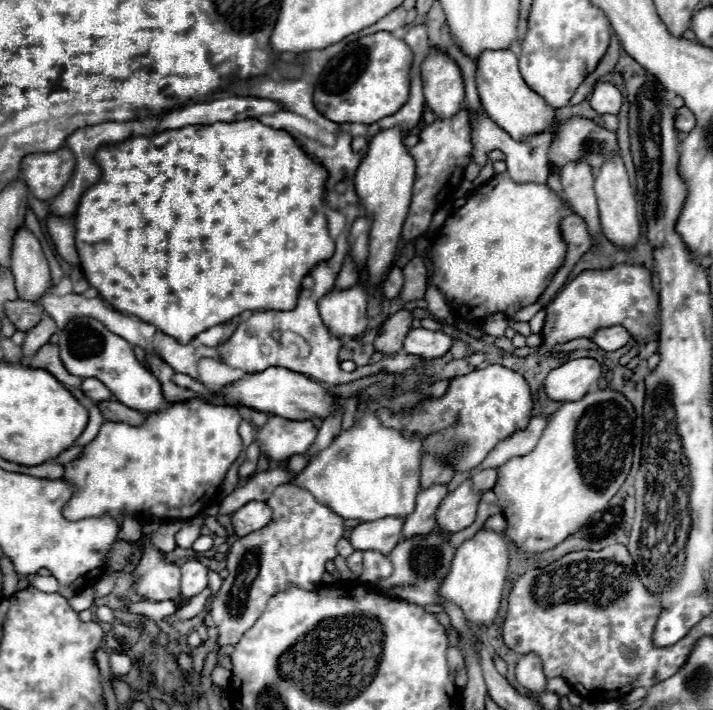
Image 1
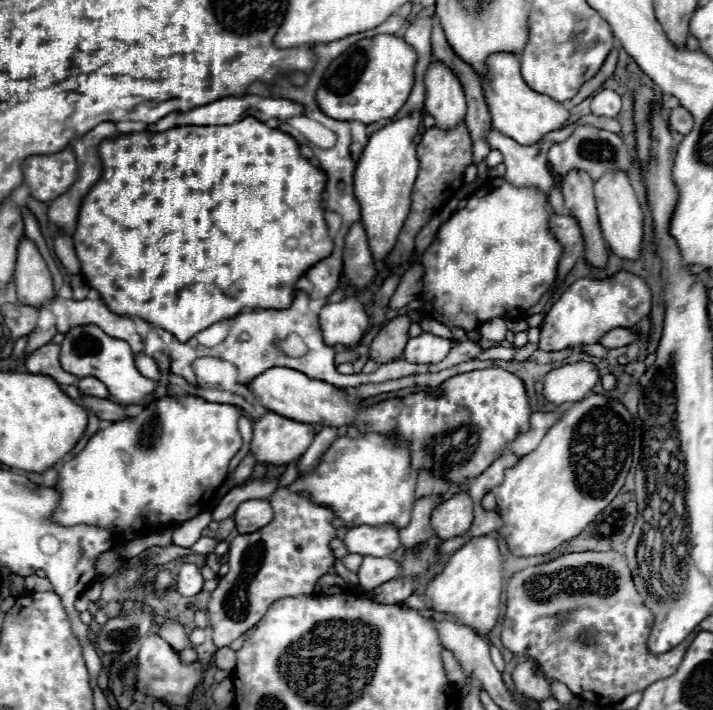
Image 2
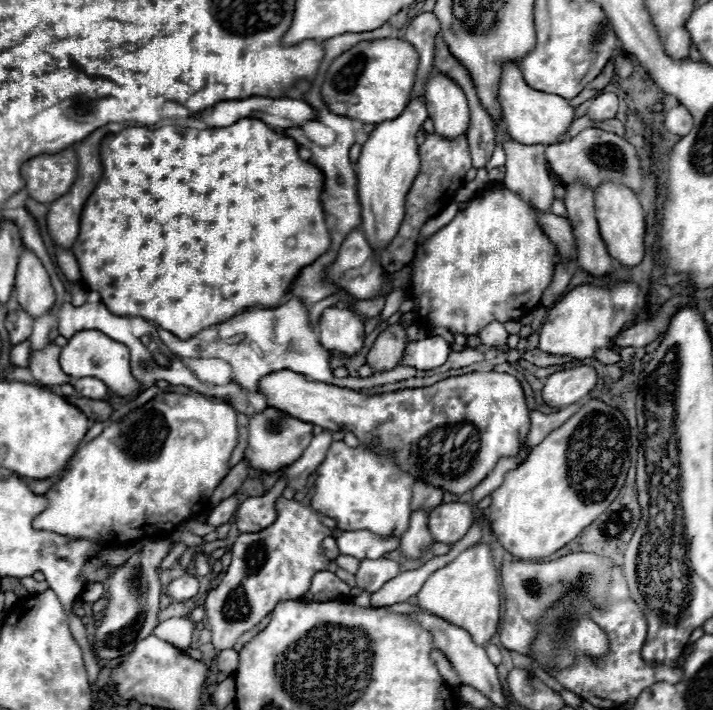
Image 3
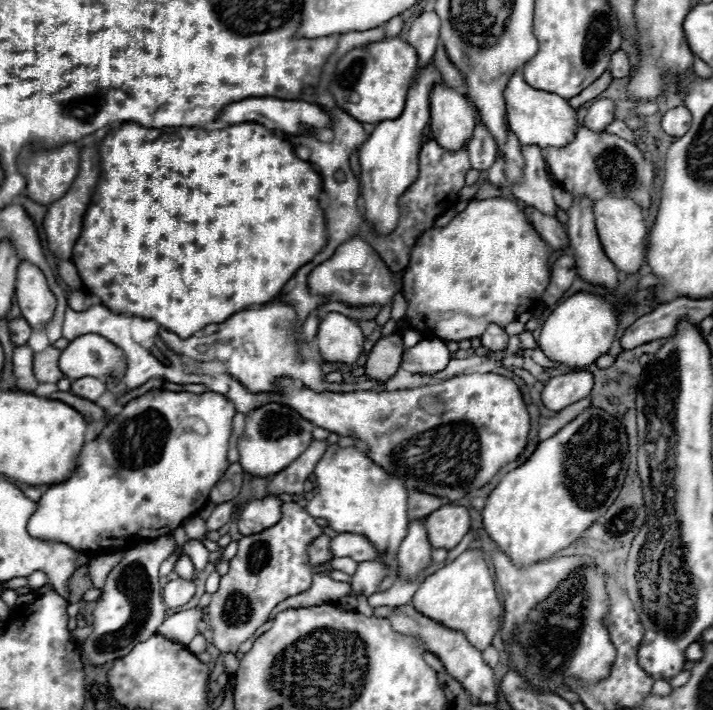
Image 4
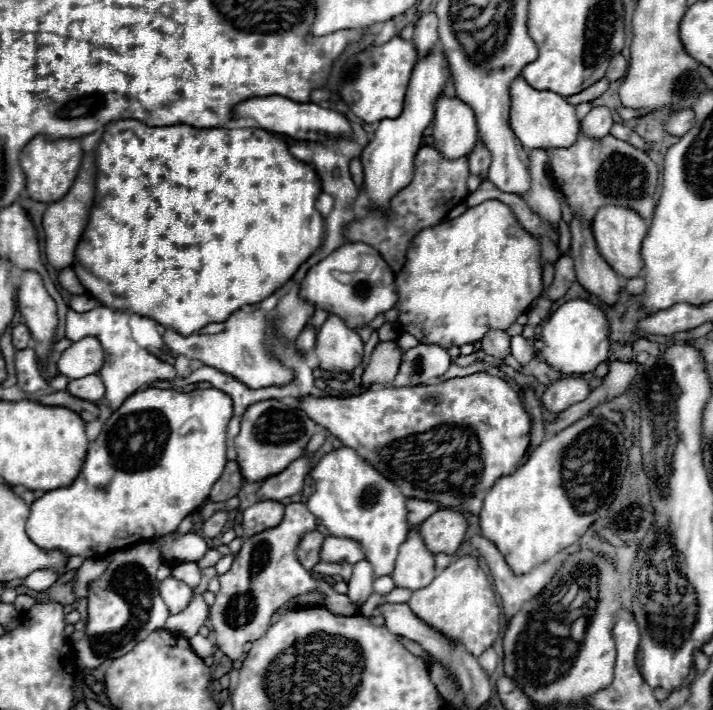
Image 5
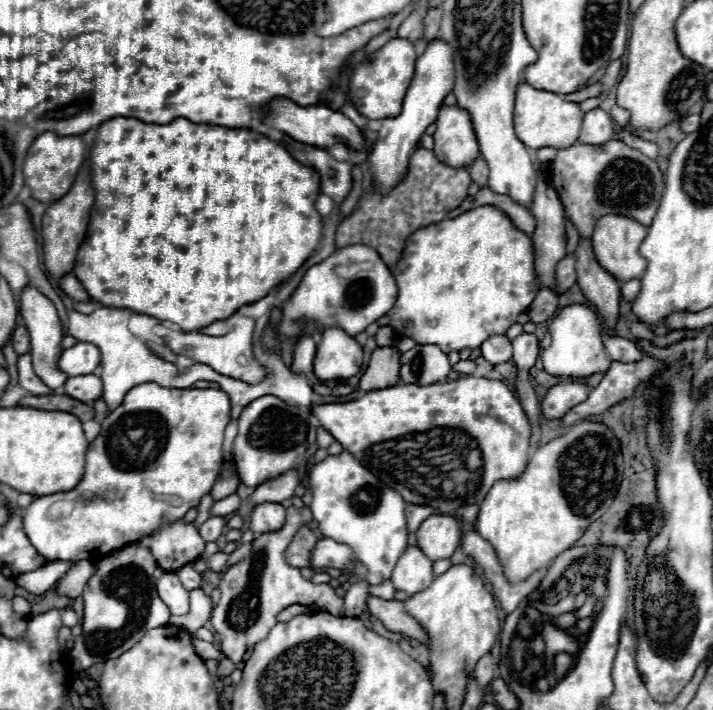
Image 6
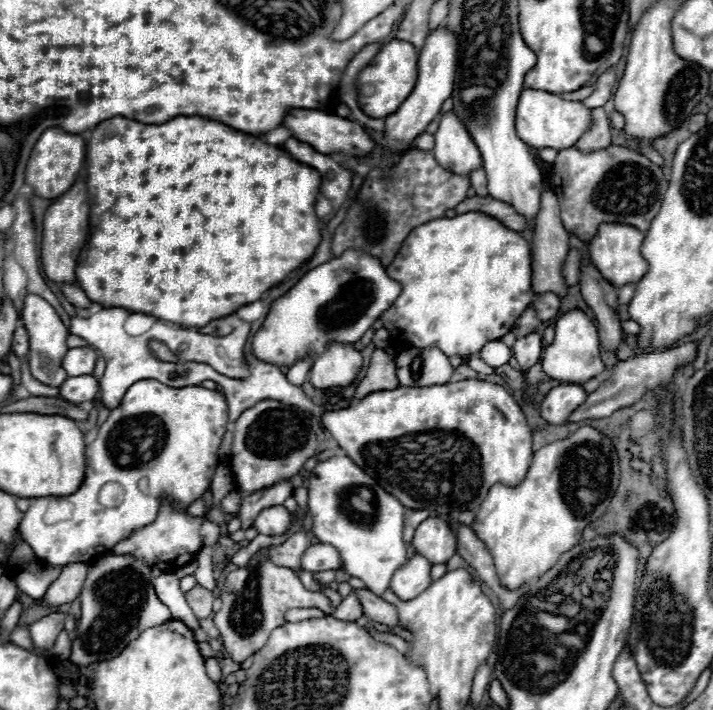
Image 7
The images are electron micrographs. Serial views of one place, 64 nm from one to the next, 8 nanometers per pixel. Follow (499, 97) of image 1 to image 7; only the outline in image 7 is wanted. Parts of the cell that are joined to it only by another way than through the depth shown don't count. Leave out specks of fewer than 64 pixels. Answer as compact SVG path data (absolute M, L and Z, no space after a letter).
M522 90L516 108L516 132L528 146L566 150L578 142L582 132L586 132L586 126L590 126L590 110L582 102L562 100L560 96L544 90Z

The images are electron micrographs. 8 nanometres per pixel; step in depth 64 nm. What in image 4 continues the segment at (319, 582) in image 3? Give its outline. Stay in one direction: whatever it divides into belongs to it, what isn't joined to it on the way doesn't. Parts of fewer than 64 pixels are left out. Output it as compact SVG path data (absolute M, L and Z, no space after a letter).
M318 572L312 578L312 586L310 590L288 598L286 602L282 602L278 608L272 610L269 620L273 619L280 610L284 608L302 608L302 606L318 606L324 602L334 602L342 596L350 596L350 586L346 582L336 582L330 578L328 572Z

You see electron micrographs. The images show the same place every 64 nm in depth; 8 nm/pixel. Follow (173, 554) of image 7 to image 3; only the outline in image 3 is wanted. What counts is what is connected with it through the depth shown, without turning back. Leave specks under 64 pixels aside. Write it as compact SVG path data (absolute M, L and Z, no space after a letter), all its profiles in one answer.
M196 552L194 556L196 556L196 566L194 566L196 574L198 574L198 576L210 576L210 564L208 564L208 556L206 556L206 554L200 554L200 552Z

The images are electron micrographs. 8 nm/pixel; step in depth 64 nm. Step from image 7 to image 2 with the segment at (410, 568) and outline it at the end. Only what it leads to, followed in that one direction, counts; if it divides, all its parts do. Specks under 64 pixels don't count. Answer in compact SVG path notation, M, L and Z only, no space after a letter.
M424 496L416 500L410 524L400 530L402 546L414 546L414 542L426 542L434 534L430 526L430 514L440 504L440 500L442 496Z

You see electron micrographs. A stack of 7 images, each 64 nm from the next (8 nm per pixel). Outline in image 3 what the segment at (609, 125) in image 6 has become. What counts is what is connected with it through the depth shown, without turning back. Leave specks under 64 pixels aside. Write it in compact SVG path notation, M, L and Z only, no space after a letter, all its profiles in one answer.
M602 92L598 94L590 108L588 108L588 116L596 122L602 122L602 120L610 120L614 118L618 112L618 96L612 94L612 92Z

